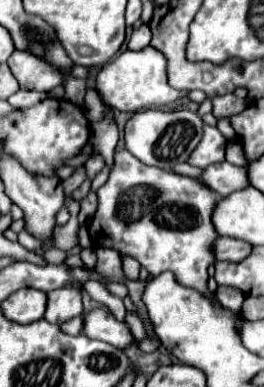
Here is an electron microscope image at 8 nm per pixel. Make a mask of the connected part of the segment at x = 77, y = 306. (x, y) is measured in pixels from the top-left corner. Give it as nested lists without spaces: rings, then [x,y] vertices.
[[[63,286],[55,292],[49,292],[49,302],[47,302],[47,312],[45,320],[51,324],[63,324],[75,316],[83,314],[83,302],[77,286]]]

